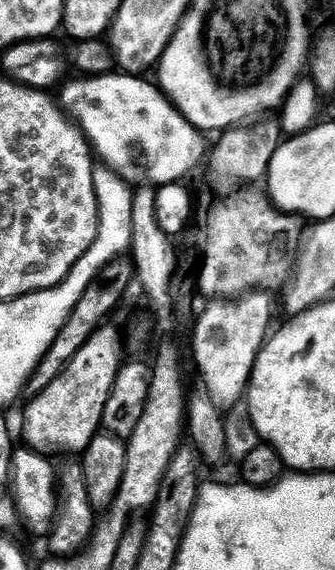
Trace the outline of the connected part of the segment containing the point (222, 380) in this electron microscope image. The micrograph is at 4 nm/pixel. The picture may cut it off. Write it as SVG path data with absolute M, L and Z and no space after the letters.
M247 293L229 301L211 302L194 327L194 363L202 374L203 385L214 391L219 408L230 407L243 398L248 374L271 330L270 299L266 293Z

